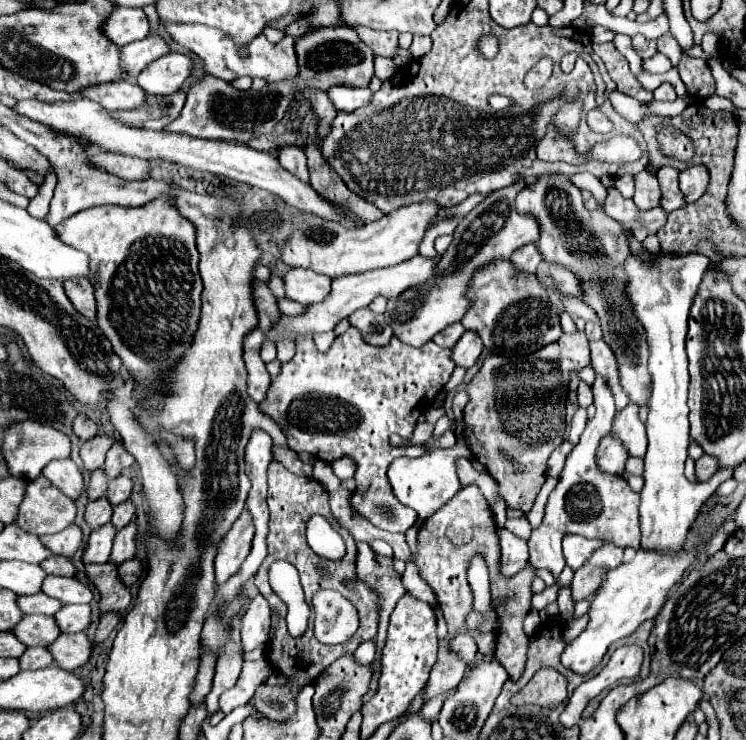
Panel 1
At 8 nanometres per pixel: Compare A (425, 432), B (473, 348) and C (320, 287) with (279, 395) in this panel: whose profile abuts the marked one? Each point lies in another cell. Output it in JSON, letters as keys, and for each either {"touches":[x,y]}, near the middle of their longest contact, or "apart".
{"A":{"touches":[412,432]},"B":{"touches":[452,358]},"C":"apart"}

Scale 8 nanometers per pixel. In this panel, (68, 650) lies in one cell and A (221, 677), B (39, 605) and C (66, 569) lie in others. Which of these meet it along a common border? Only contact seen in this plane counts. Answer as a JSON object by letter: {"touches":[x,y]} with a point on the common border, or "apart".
{"A":"apart","B":"apart","C":"apart"}

